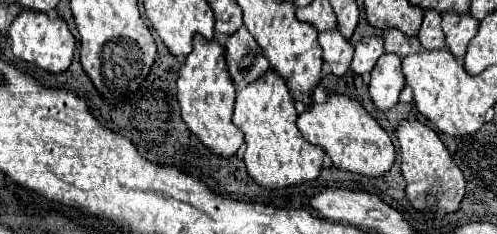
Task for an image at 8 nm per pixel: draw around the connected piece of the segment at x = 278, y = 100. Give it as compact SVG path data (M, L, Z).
M268 70L260 78L260 82L254 82L252 86L238 90L232 122L244 132L244 142L246 142L244 164L248 176L258 186L274 190L274 188L286 188L286 186L310 182L320 176L324 152L316 146L308 146L308 142L300 138L300 132L296 128L296 118L298 114L292 96L288 94L284 80L274 70Z

